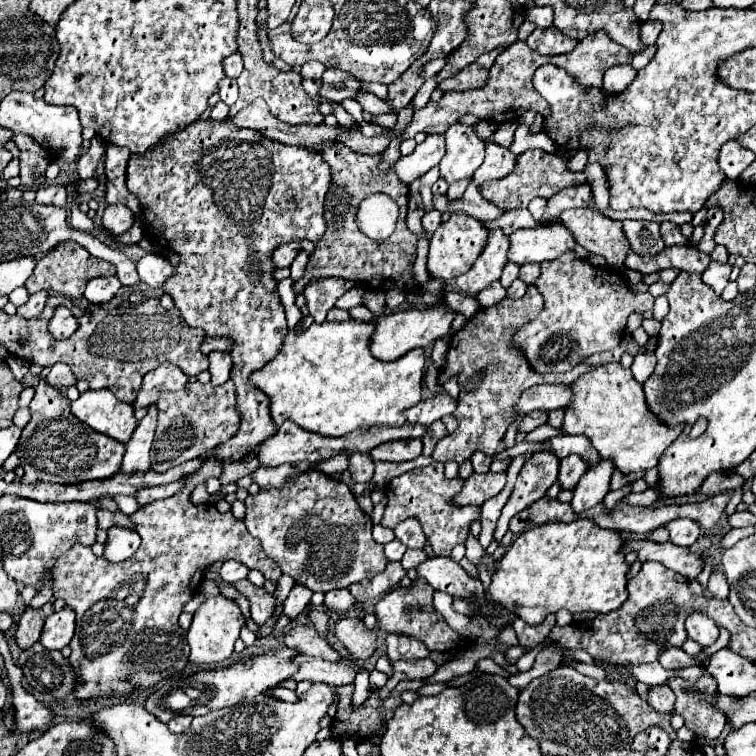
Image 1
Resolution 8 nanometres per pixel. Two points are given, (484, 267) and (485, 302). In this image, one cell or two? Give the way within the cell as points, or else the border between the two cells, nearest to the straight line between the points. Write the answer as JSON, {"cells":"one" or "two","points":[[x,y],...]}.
{"cells":"two","points":[[476,297],[482,290],[488,287],[491,283],[499,280]]}

